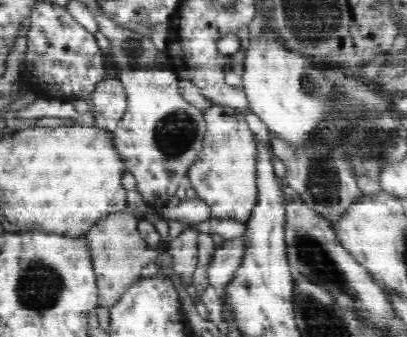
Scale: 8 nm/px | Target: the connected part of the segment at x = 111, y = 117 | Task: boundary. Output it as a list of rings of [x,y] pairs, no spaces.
[[[118,76],[100,81],[89,99],[92,100],[95,110],[111,125],[116,124],[126,113],[127,96]]]

